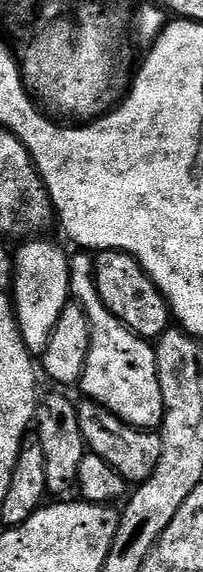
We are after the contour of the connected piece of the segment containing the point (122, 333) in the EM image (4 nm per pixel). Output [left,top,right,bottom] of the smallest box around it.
[70,254,162,430]

